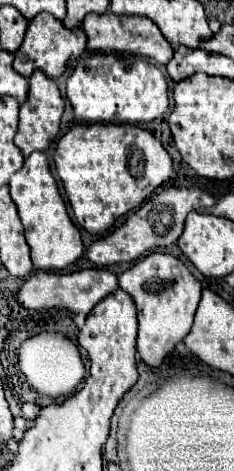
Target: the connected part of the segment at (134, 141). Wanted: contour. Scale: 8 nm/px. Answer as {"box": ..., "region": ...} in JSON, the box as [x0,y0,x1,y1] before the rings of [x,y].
{"box":[54,125,174,235],"region":[[[74,125],[56,145],[54,163],[76,221],[92,235],[106,233],[120,217],[140,207],[174,171],[164,145],[138,125]]]}

